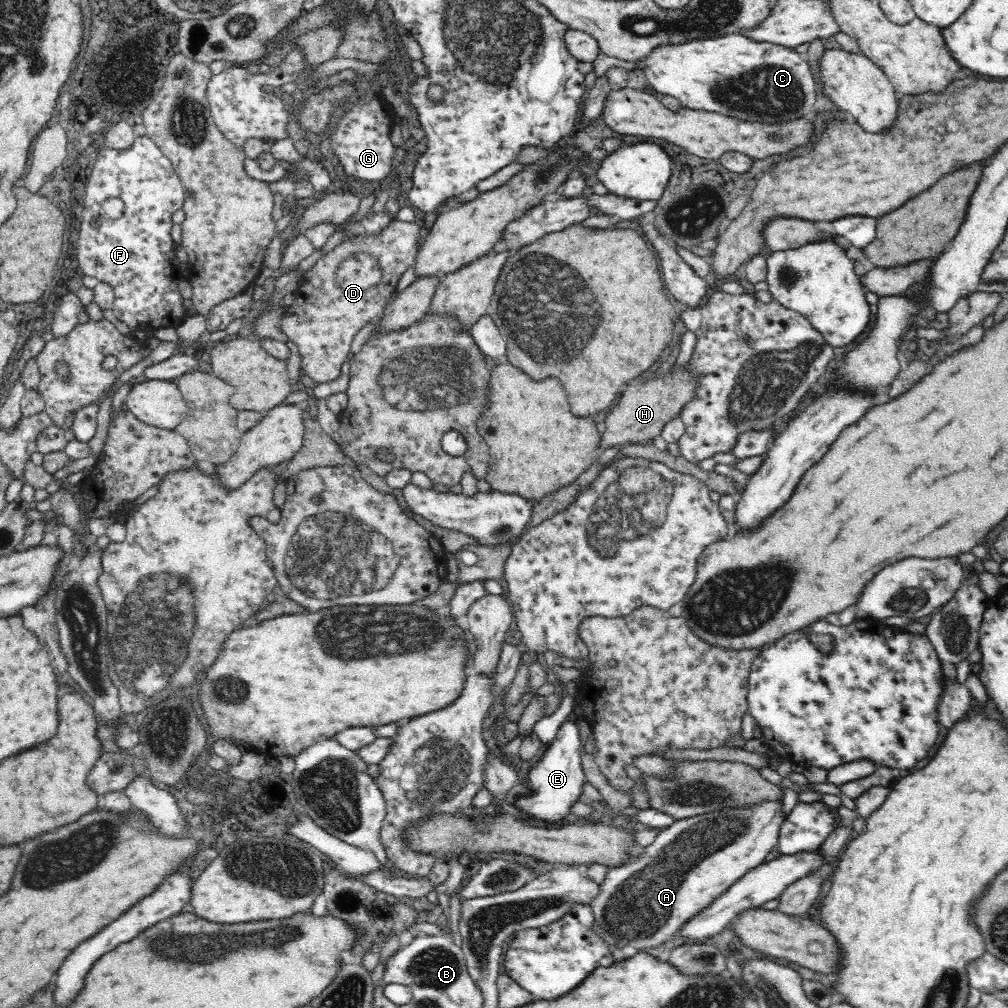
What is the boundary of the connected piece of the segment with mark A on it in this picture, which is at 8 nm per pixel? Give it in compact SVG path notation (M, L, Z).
M777 797L776 799L760 799L755 803L748 803L746 805L738 805L733 807L724 807L721 809L714 809L707 813L700 813L691 817L684 817L678 820L674 820L665 829L661 829L658 832L656 839L646 848L643 848L641 853L638 853L636 859L632 860L630 864L626 866L620 866L618 868L611 868L607 872L607 876L604 882L600 886L600 894L592 900L590 907L592 914L594 915L594 926L591 928L591 932L596 936L599 936L606 944L607 947L613 950L614 948L624 948L626 944L632 944L634 948L638 950L646 950L646 948L656 948L662 946L664 942L672 940L674 934L683 930L684 924L686 924L691 918L694 918L703 908L706 908L720 893L723 893L730 884L734 884L734 880L738 880L740 876L744 876L748 870L756 868L759 864L762 864L766 860L766 856L776 848L779 844L779 833L786 818L786 812L784 812L784 801Z

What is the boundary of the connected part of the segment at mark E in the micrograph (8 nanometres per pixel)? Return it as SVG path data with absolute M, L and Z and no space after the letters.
M568 715L559 725L555 739L548 745L542 758L532 767L527 776L526 788L528 793L520 795L516 802L520 804L520 810L530 812L534 818L542 820L562 820L568 812L568 806L578 802L582 794L582 785L585 782L585 774L581 765L582 740L580 740L580 724L576 719L570 719Z

